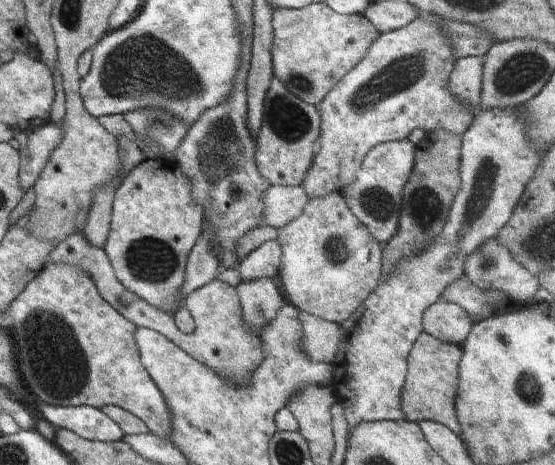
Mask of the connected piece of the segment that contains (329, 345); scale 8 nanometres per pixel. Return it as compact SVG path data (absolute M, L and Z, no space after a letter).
M305 311L298 313L304 332L301 342L304 353L313 362L333 364L342 341L340 326Z

